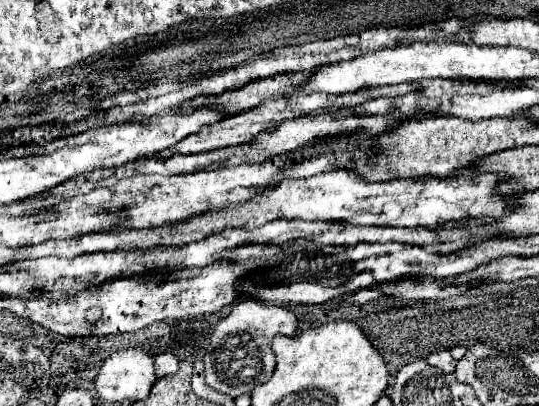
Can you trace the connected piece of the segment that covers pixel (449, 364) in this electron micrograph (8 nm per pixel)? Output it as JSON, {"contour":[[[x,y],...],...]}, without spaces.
{"contour":[[[449,350],[429,354],[429,356],[427,356],[427,362],[429,362],[431,366],[443,370],[443,372],[455,372],[455,364],[457,364],[457,360],[449,354]]]}

